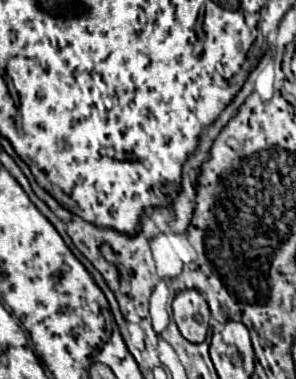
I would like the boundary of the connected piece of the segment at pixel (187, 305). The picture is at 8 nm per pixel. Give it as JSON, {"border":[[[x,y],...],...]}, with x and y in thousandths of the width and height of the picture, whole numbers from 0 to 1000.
{"border":[[[615,768],[595,778],[581,810],[608,879],[649,905],[682,905],[709,863],[709,826],[682,778],[669,768]]]}

